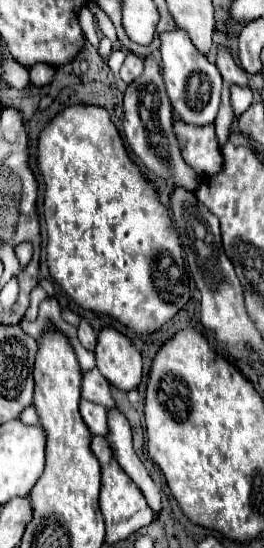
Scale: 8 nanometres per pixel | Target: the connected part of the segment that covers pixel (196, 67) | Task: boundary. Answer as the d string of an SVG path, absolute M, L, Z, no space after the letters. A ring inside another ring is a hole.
M181 29L161 35L161 61L163 61L163 79L167 85L167 95L173 103L175 117L191 125L213 123L219 109L219 93L221 93L219 69L195 49L187 33ZM189 79L191 79L191 85L189 85Z

